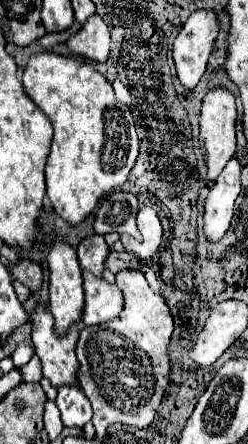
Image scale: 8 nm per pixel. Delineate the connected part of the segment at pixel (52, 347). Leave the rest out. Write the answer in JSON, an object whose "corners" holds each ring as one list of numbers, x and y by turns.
{"corners":[[38,307,30,321,34,321,32,341,36,353,42,361,42,373,50,379,50,383,58,389,62,385,78,387,78,359,76,359,76,343,78,343,78,327,74,325,66,337,58,337,52,329,54,317,46,307]]}

